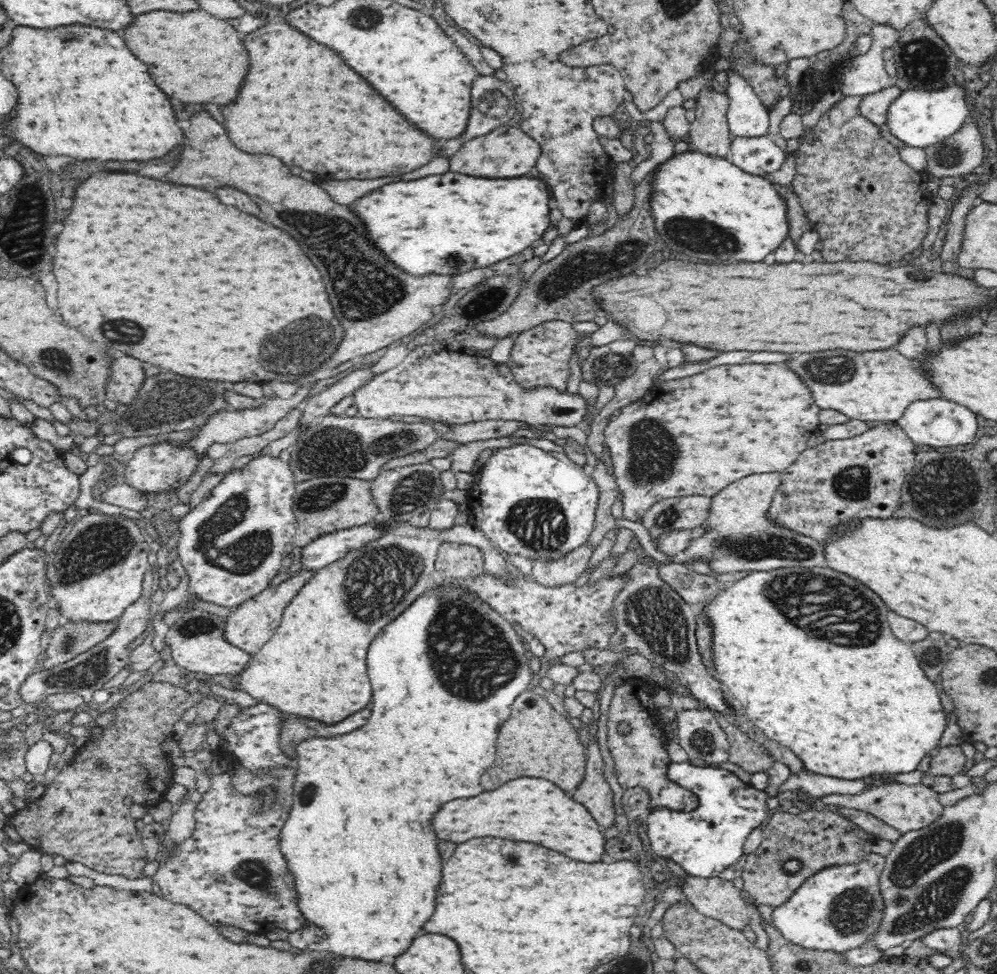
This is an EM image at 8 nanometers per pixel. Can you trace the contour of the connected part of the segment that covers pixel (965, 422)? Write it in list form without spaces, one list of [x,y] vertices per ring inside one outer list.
[[[943,398],[914,402],[904,411],[897,423],[915,445],[926,444],[934,448],[940,448],[940,446],[965,448],[972,445],[975,442],[974,438],[981,435],[981,419],[977,414]]]

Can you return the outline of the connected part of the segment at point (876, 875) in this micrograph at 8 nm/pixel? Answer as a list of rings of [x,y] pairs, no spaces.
[[[871,852],[859,863],[824,867],[810,876],[790,898],[773,907],[773,925],[790,942],[819,951],[841,952],[868,944],[869,938],[881,925],[883,898],[880,893],[880,876],[885,857]]]

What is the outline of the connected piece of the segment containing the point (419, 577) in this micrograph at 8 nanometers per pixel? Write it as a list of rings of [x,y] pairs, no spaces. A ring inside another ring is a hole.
[[[390,522],[385,526],[382,538],[378,538],[378,540],[366,544],[366,546],[363,547],[363,550],[349,550],[344,558],[339,558],[338,560],[319,568],[314,573],[314,576],[311,576],[306,581],[306,584],[302,585],[302,588],[297,592],[297,595],[294,596],[283,610],[281,623],[278,625],[278,628],[276,628],[274,636],[252,656],[246,668],[237,675],[240,681],[239,683],[234,683],[234,688],[248,692],[248,694],[256,698],[260,703],[269,704],[291,716],[299,718],[308,717],[320,723],[326,722],[326,724],[344,720],[346,716],[350,716],[350,714],[354,714],[354,712],[358,712],[358,710],[362,710],[362,708],[366,708],[366,704],[372,700],[372,688],[370,688],[370,680],[368,680],[368,676],[366,676],[366,652],[368,652],[368,646],[370,646],[370,642],[374,640],[374,636],[376,636],[378,632],[382,632],[382,628],[384,628],[390,620],[394,620],[394,616],[398,616],[398,614],[401,615],[415,598],[418,598],[418,596],[428,589],[433,588],[433,585],[436,583],[435,560],[437,559],[437,550],[443,543],[459,543],[478,547],[483,552],[483,572],[491,574],[494,578],[503,578],[503,580],[506,580],[506,578],[510,578],[513,572],[511,571],[512,567],[507,560],[507,555],[494,547],[488,541],[486,535],[471,522],[466,525],[454,525],[452,528],[443,531],[432,529],[430,525],[420,528],[417,526],[416,522]]]

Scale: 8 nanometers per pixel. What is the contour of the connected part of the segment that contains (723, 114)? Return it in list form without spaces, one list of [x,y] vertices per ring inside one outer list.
[[[703,87],[697,96],[694,121],[690,123],[688,150],[725,158],[732,137],[727,121],[729,106],[727,93]]]

